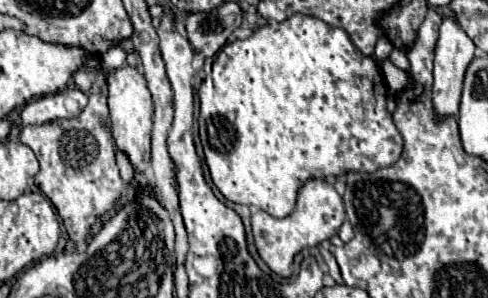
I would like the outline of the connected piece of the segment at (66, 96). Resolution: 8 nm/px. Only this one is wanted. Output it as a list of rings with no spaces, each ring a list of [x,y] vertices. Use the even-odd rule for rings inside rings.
[[[61,91],[29,101],[21,111],[21,125],[43,125],[53,119],[77,117],[85,107],[85,95],[81,91]]]

